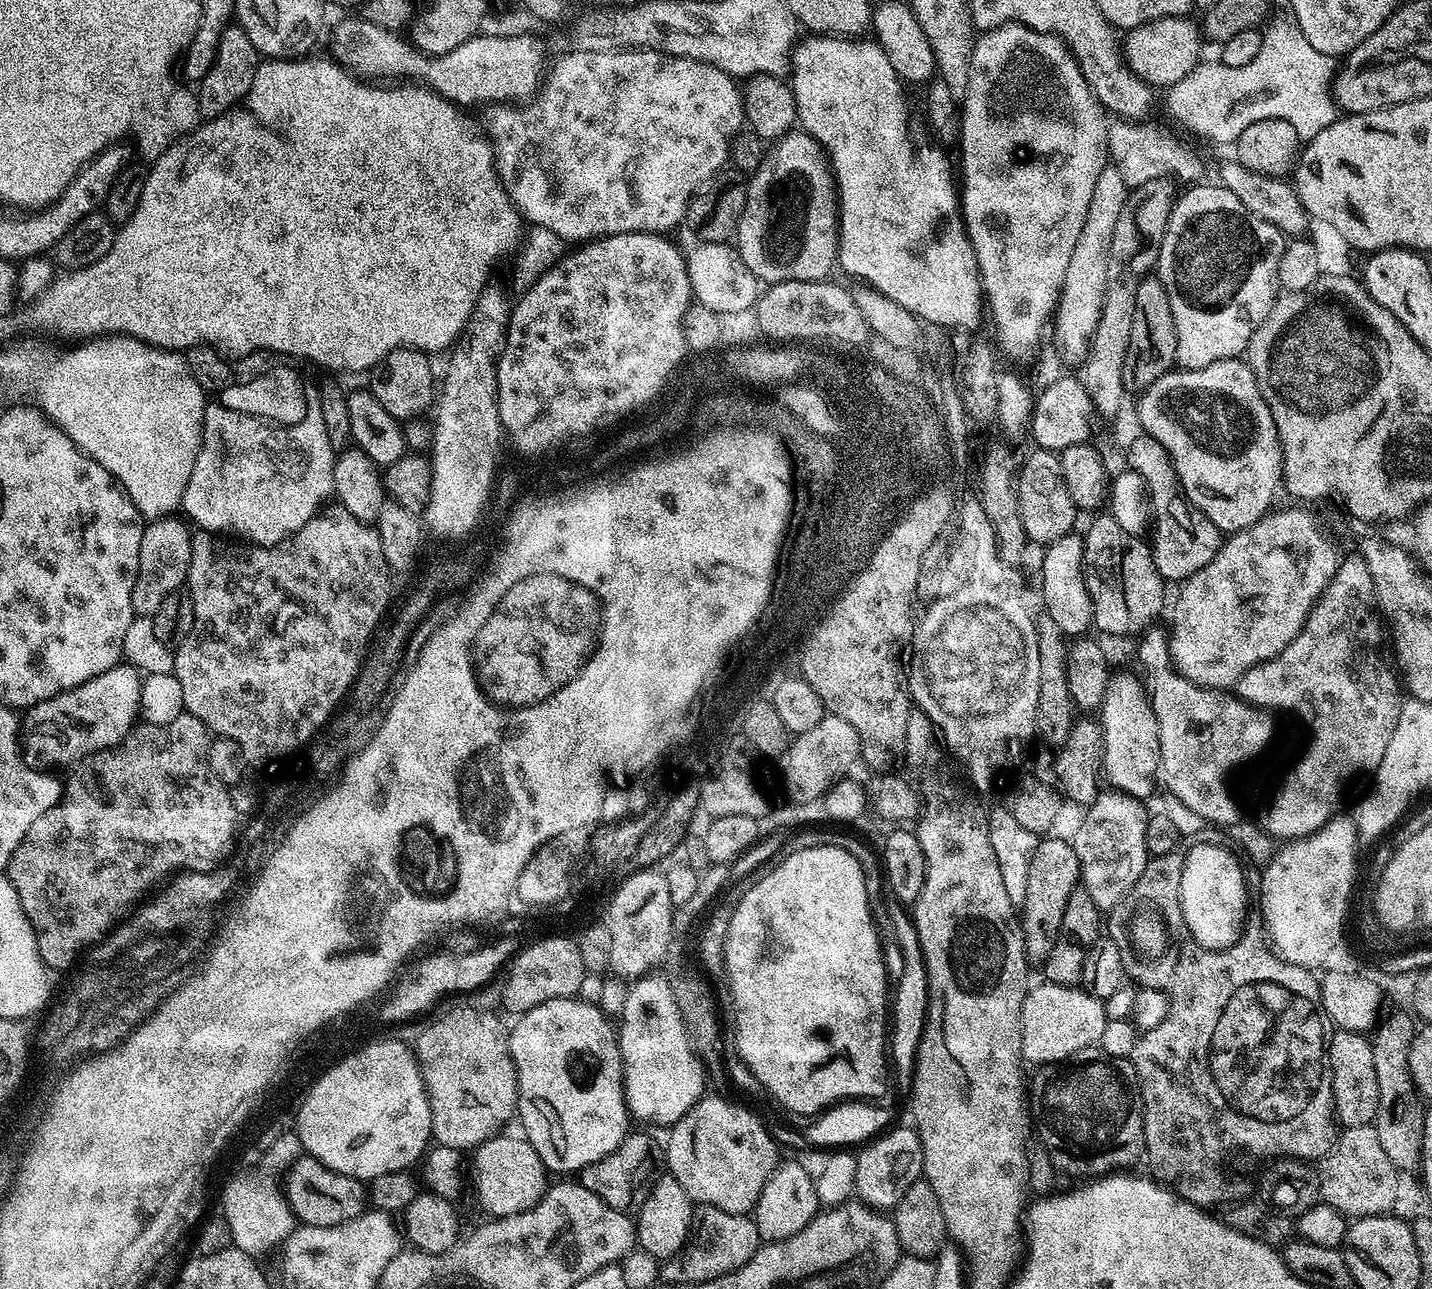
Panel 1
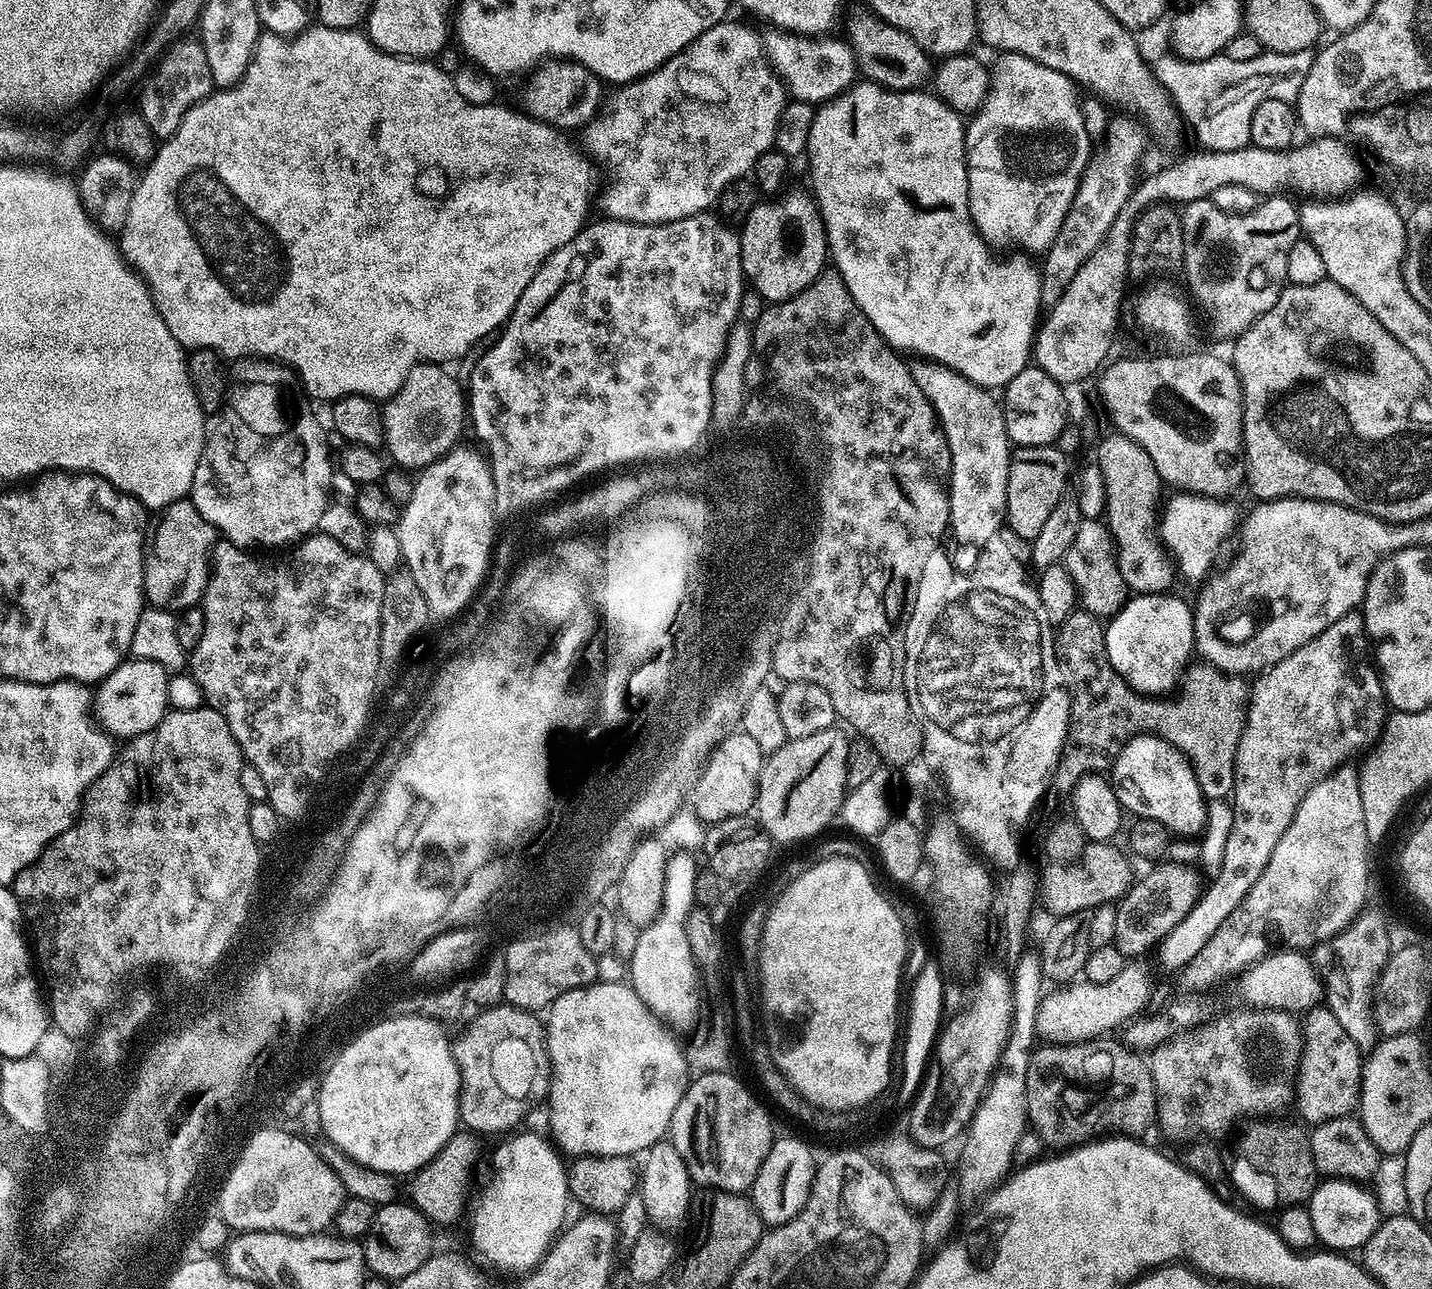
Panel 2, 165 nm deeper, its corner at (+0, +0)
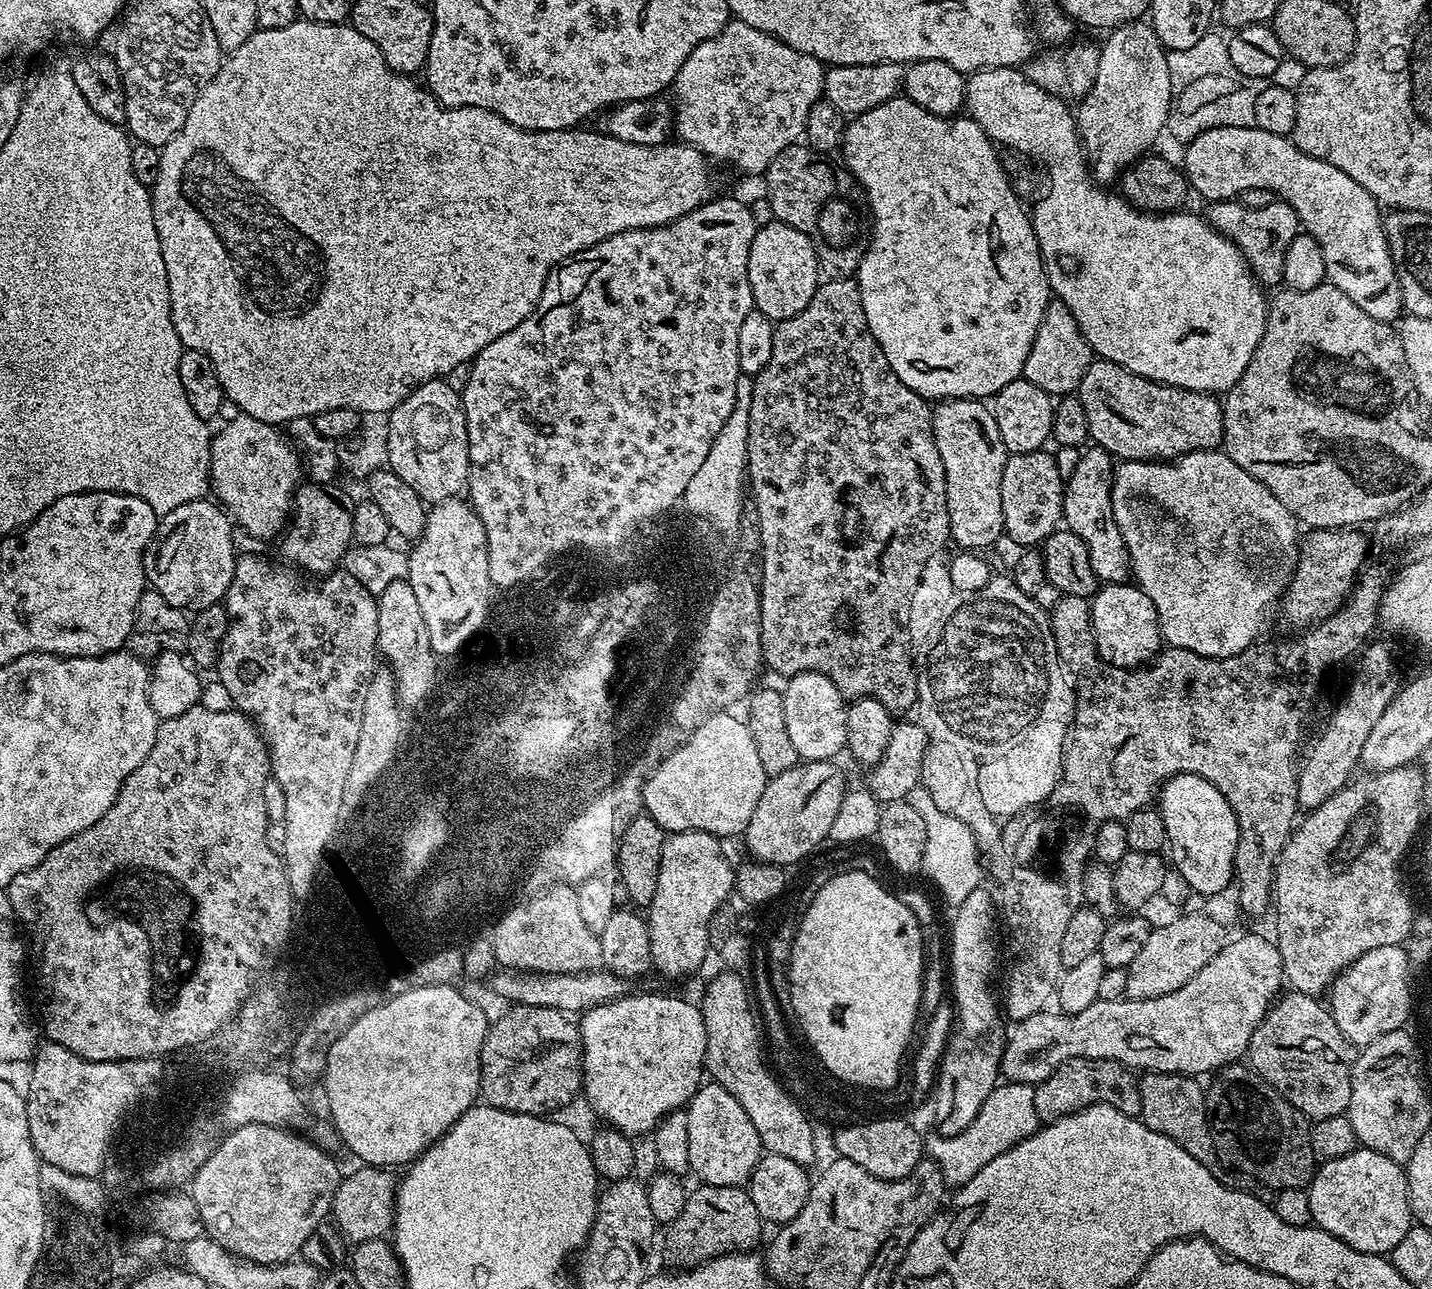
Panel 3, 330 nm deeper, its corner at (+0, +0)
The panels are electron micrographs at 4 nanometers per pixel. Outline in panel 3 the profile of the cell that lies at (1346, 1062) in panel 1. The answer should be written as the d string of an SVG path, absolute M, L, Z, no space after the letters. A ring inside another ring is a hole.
M1285 991L1269 1008L1254 1030L1246 1053L1250 1067L1286 1102L1315 1122L1343 1116L1348 1111L1351 1094L1352 1064L1357 1049L1345 1038L1332 1013L1317 997Z

